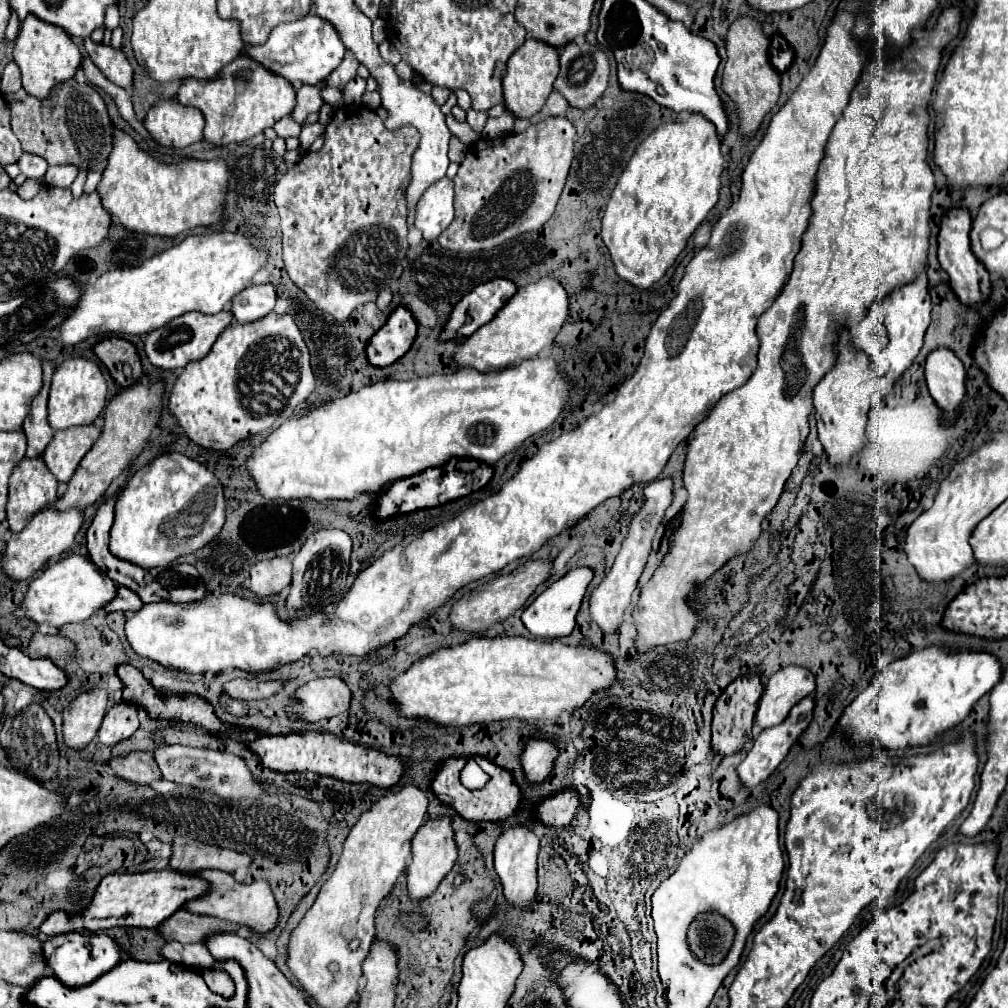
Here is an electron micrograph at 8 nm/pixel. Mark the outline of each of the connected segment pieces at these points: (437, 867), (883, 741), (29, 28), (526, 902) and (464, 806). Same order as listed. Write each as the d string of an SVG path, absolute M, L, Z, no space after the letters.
M429 818L419 832L413 836L413 858L407 866L407 882L409 882L409 894L413 900L427 898L433 894L443 880L443 876L453 868L457 860L457 844L453 838L453 828L451 828L451 818Z
M927 646L923 650L911 650L907 656L887 664L843 712L839 726L855 742L877 740L887 750L905 750L915 744L929 744L937 734L957 726L967 718L973 704L1001 680L1003 668L995 654L975 652L971 648L945 648L945 646Z
M27 16L27 20L21 24L13 54L15 54L15 62L21 70L23 90L29 96L35 96L39 100L49 98L49 94L53 92L55 86L63 84L65 80L71 80L83 62L79 48L71 42L67 32L63 32L61 28L55 28L51 24L43 24L43 20L39 20L35 16Z
M513 826L499 834L493 856L495 856L495 870L503 884L503 894L511 904L519 904L521 908L531 906L535 900L537 890L537 850L539 838L527 826Z
M475 756L475 762L479 764L479 768L489 774L489 782L485 784L485 788L481 790L469 790L461 784L459 780L459 774L461 774L461 758L449 758L441 764L441 768L437 770L435 774L435 780L433 780L433 792L437 794L437 798L445 804L451 804L463 818L467 820L489 820L489 822L499 822L499 820L505 820L507 816L511 816L517 808L519 808L519 802L521 802L521 794L519 794L519 788L515 786L513 782L513 776L495 766L493 762L489 762L487 758L483 756Z

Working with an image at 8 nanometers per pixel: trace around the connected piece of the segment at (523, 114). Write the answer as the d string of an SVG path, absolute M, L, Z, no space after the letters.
M525 40L525 44L507 60L507 72L503 76L503 106L515 118L531 118L537 114L547 96L553 90L555 76L559 74L559 54L557 48L551 48L537 40Z

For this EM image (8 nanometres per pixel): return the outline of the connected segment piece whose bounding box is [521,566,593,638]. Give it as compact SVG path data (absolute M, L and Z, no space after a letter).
M583 566L583 568L575 568L571 572L567 572L563 578L559 578L557 582L553 582L547 590L543 590L521 614L523 624L527 626L527 630L533 636L539 638L561 638L561 636L569 636L575 628L575 616L579 612L581 600L585 596L585 590L589 586L589 582L593 580L593 570Z

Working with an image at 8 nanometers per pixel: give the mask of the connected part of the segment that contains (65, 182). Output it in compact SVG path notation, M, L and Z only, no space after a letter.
M49 166L47 174L45 174L45 182L51 186L61 186L61 188L69 188L75 180L75 176L79 174L79 168L71 168L71 166Z

